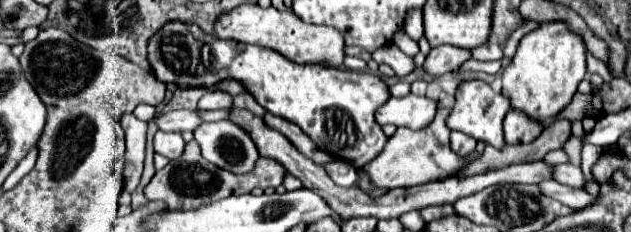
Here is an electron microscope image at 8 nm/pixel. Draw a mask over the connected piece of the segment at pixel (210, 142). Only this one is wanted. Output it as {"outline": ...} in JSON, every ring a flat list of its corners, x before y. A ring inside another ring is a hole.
{"outline":[[229,120,201,124,195,130,195,140,205,160,233,174,249,174,259,158,259,150,251,136]]}

